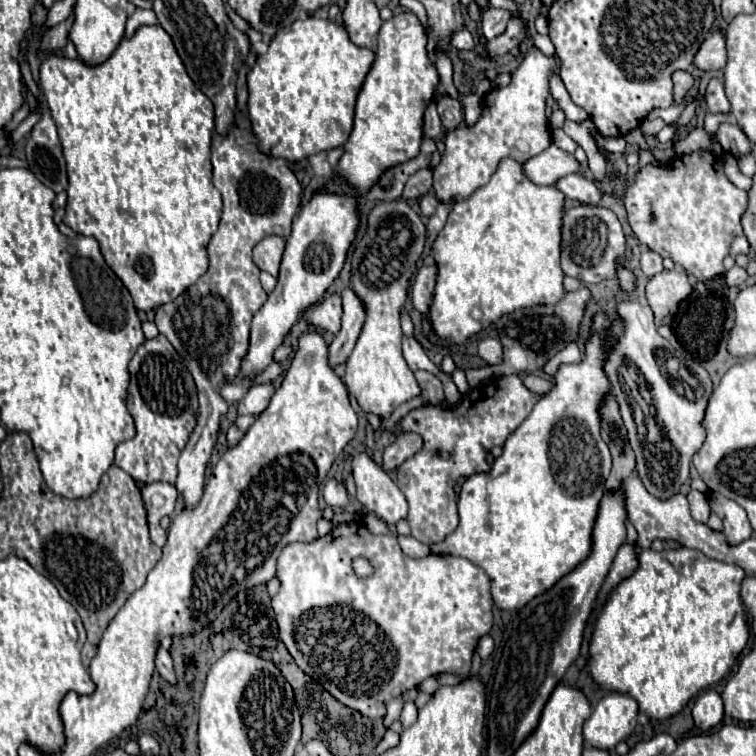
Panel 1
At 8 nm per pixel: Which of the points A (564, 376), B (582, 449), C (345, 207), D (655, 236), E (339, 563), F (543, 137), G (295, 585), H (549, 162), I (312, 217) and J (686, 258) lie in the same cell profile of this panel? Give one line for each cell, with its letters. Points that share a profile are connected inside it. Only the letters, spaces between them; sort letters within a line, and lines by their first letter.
A B
C I
D J
E G
F
H

